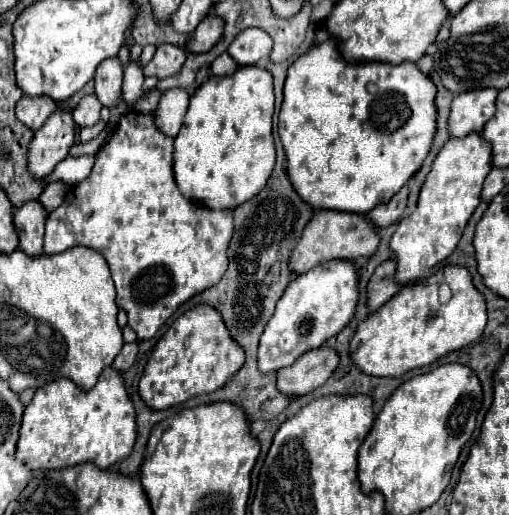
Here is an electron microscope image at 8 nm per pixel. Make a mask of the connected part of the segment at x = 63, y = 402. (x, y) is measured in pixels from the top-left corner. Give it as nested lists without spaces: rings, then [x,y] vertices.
[[[107,366],[91,390],[83,390],[69,378],[57,378],[35,390],[35,396],[23,414],[17,458],[21,458],[31,470],[65,468],[87,460],[107,470],[131,454],[135,440],[135,406],[127,394],[121,372]]]

